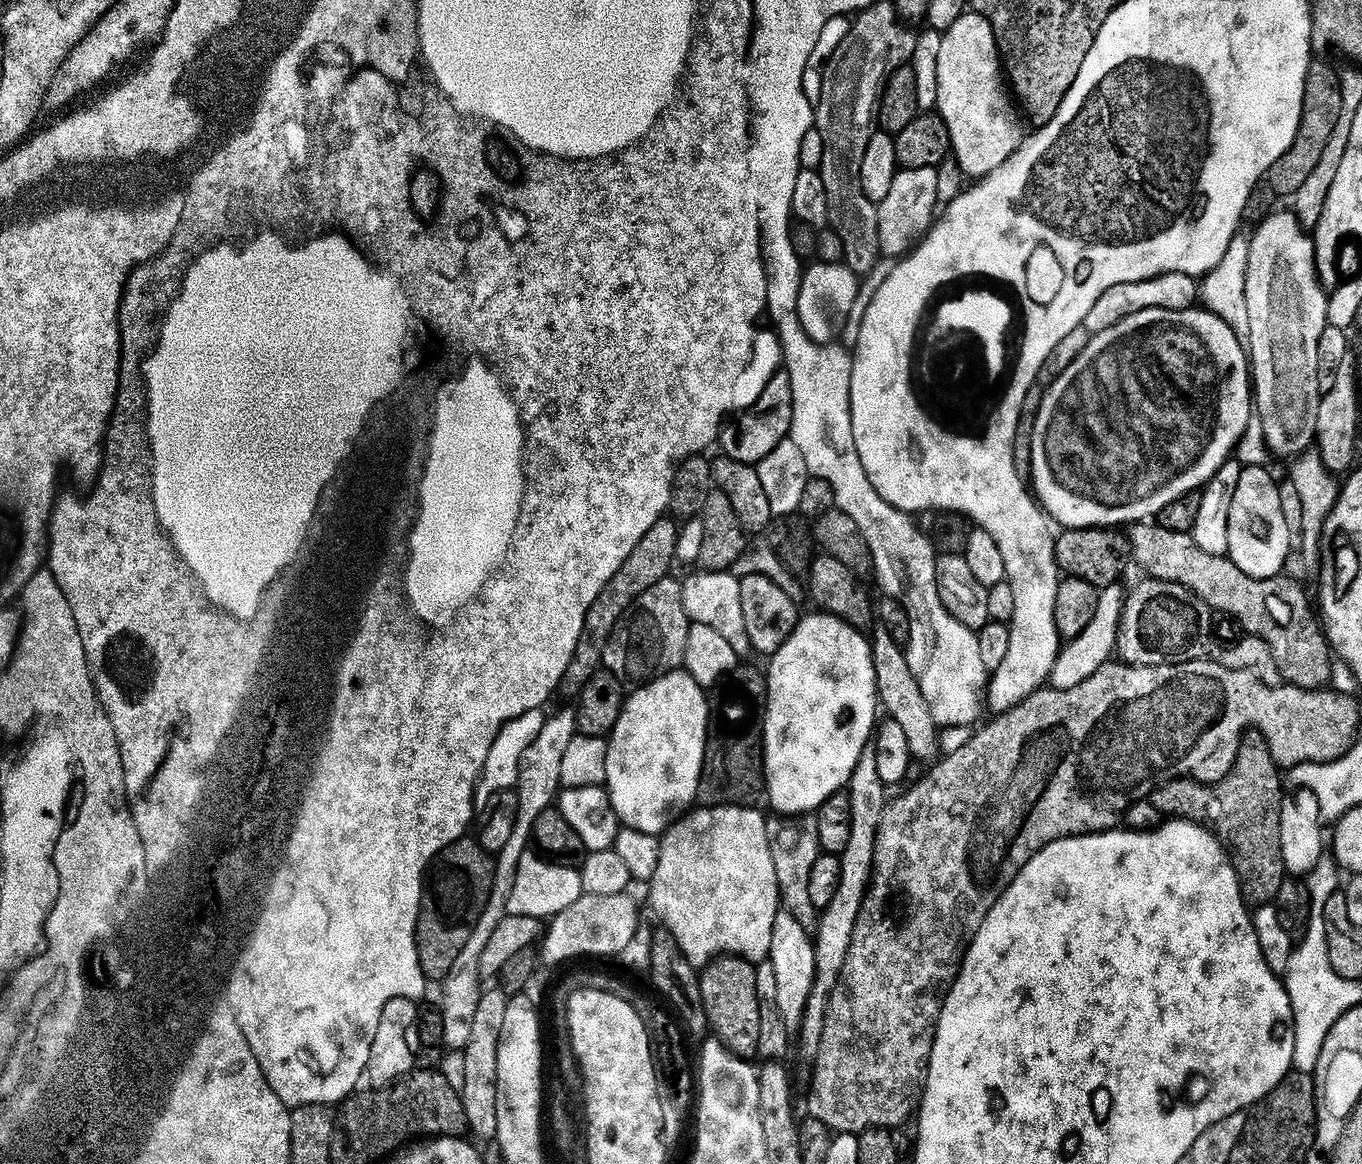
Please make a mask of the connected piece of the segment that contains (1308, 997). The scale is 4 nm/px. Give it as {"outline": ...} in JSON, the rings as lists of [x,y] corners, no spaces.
{"outline":[[[1312,926],[1306,939],[1293,951],[1286,973],[1288,997],[1292,1009],[1296,1012],[1294,1068],[1297,1072],[1315,1073],[1316,1063],[1320,1060],[1320,1051],[1337,1027],[1336,983],[1341,983],[1341,980],[1342,977],[1332,969],[1332,963],[1328,961],[1328,935],[1324,933],[1323,927]]]}

